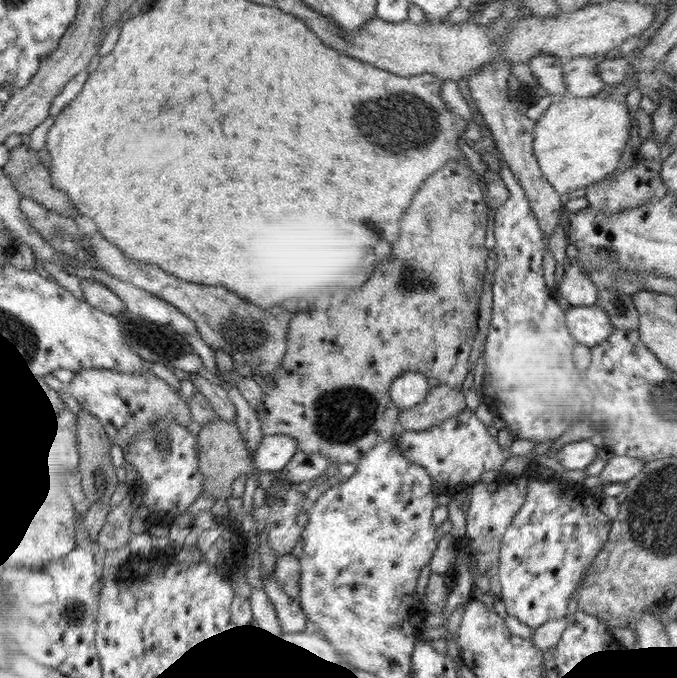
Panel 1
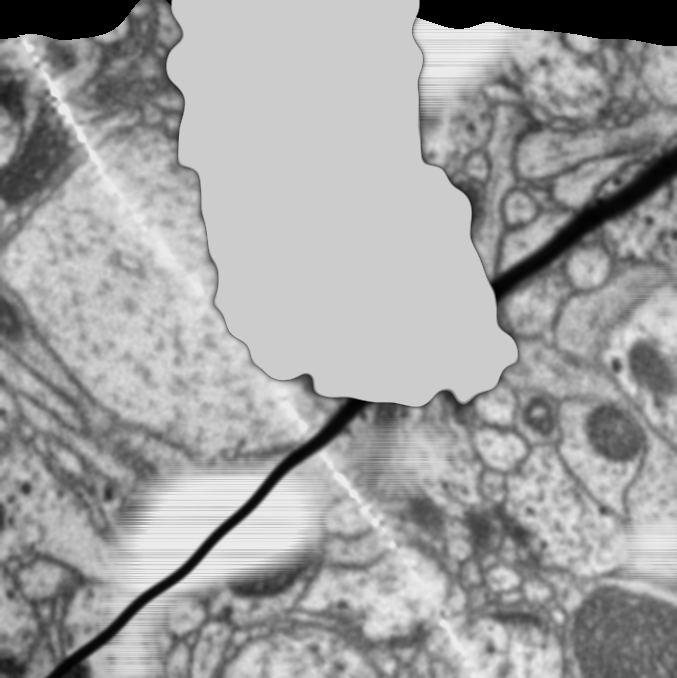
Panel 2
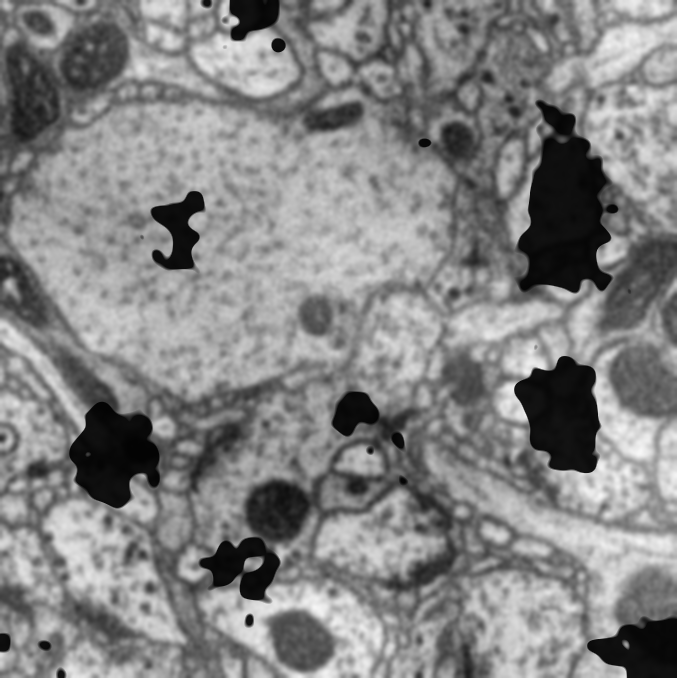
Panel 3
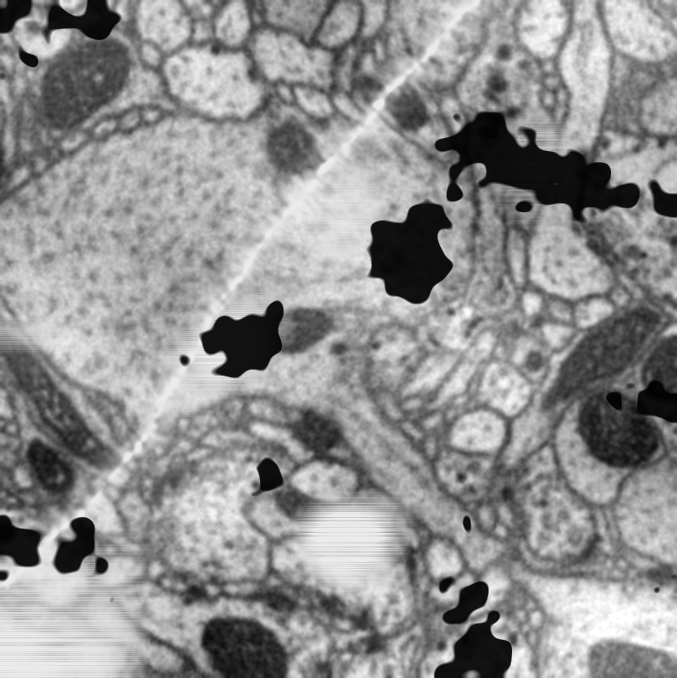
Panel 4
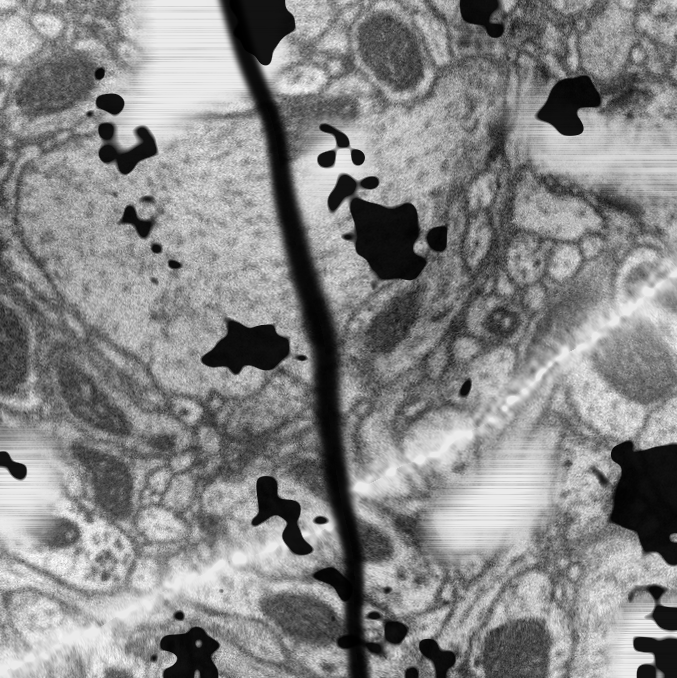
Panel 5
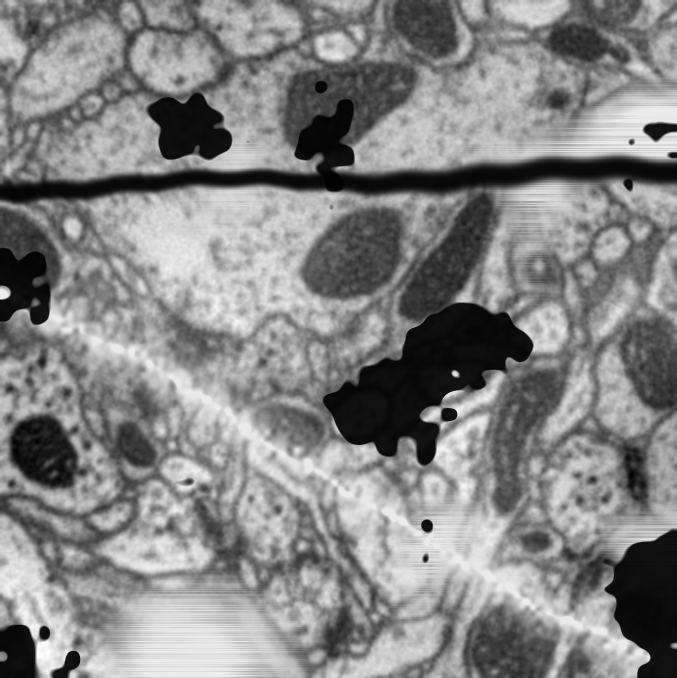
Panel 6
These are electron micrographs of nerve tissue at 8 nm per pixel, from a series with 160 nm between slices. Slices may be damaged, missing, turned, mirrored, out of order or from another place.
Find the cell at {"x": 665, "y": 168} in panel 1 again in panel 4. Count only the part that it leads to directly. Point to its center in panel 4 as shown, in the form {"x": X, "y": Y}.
{"x": 591, "y": 312}

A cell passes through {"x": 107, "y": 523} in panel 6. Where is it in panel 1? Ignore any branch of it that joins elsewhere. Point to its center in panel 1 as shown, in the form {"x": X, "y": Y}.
{"x": 274, "y": 453}

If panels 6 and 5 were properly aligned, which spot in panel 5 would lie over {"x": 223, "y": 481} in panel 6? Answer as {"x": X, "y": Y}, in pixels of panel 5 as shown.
{"x": 219, "y": 523}

